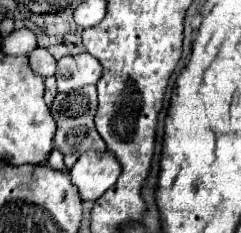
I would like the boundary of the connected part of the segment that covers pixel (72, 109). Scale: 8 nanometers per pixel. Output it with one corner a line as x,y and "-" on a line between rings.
84,86
80,90
72,90
72,92
58,92
52,106
50,106
50,112
54,116
54,120
58,122
58,130
56,130
56,136
54,136
54,146
68,154
68,152
76,152
76,154
82,154
90,148
94,150
100,150
104,152
106,150
106,144
104,140
100,138
100,134
96,132
96,126
94,126
94,114
96,114
96,108
98,108
98,98
96,98
96,86

